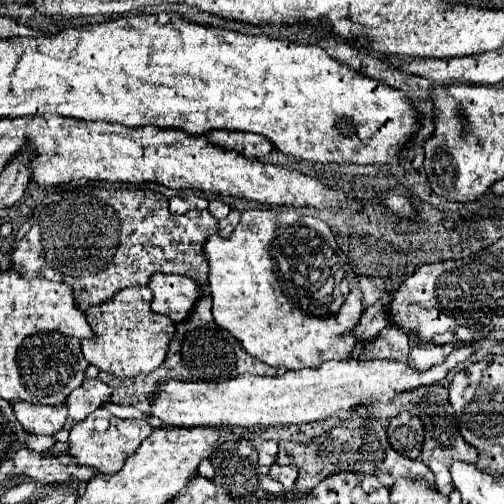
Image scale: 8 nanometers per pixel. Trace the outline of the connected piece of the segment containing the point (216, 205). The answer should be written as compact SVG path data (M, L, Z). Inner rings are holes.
M211 199L211 201L209 201L209 213L211 213L215 219L227 217L229 211L231 211L231 207L229 207L225 201L219 201L219 199Z

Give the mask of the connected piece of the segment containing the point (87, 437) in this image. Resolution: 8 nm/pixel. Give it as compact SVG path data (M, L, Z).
M105 409L93 411L83 421L75 421L69 431L69 455L75 459L77 465L87 465L97 469L99 473L115 473L123 467L125 457L137 451L143 439L153 433L153 427L147 425L143 419L119 419Z

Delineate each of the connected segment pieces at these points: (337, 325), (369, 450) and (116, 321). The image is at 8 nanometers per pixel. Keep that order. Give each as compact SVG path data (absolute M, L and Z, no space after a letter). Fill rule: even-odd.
M247 209L241 213L237 229L227 239L219 235L207 237L205 259L209 263L207 279L213 295L215 323L229 331L249 355L271 367L303 369L319 367L329 359L345 359L353 351L357 339L345 333L359 323L363 311L361 289L347 255L337 245L325 221L297 211Z
M359 407L355 411L351 411L349 419L341 419L337 423L337 427L331 429L329 435L317 437L311 443L293 443L293 441L279 441L279 453L277 453L277 465L297 465L299 467L299 481L307 483L301 485L305 489L313 487L313 481L321 481L331 473L337 471L369 471L375 473L379 477L379 481L391 489L395 485L395 481L399 477L409 477L409 479L425 479L431 485L435 485L435 477L431 475L431 469L427 469L427 465L423 465L419 459L407 459L403 455L399 455L397 451L391 449L387 435L385 435L385 427L381 425L381 421L369 413L369 407Z
M127 287L117 291L111 301L89 307L85 315L95 339L83 339L81 349L85 359L119 379L155 371L165 361L167 345L175 333L175 323L167 319L167 315L151 311L151 299L153 293L149 287Z

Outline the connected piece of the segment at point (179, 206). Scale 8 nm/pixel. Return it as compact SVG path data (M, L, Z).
M175 195L169 199L169 211L173 215L181 215L181 213L187 213L191 209L207 209L207 199L197 197L197 195L191 195L191 197Z

